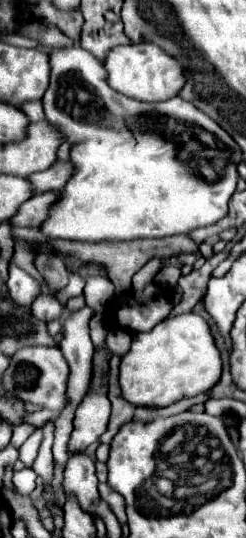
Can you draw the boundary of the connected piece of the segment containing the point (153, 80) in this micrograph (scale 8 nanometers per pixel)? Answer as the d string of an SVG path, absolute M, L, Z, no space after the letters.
M127 44L117 46L109 52L105 60L105 70L109 74L109 84L125 94L127 98L137 98L141 102L163 102L165 98L173 98L185 86L183 66L157 44Z

